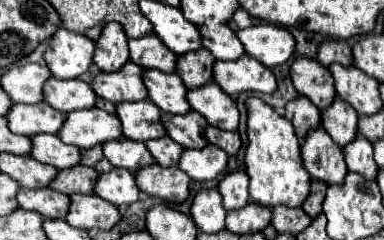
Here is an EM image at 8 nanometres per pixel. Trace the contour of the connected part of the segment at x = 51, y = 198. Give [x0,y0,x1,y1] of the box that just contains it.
[17,188,69,220]

